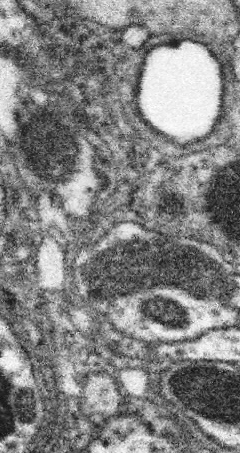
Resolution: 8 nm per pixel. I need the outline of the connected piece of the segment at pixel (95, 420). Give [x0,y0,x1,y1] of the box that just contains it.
[77,374,123,426]

